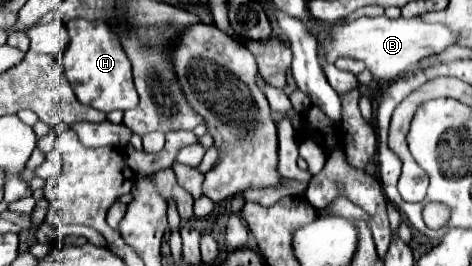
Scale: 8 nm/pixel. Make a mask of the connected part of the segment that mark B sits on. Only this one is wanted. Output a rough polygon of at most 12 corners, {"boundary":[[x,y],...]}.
{"boundary":[[358,18],[318,34],[328,62],[396,80],[456,42],[446,26]]}

